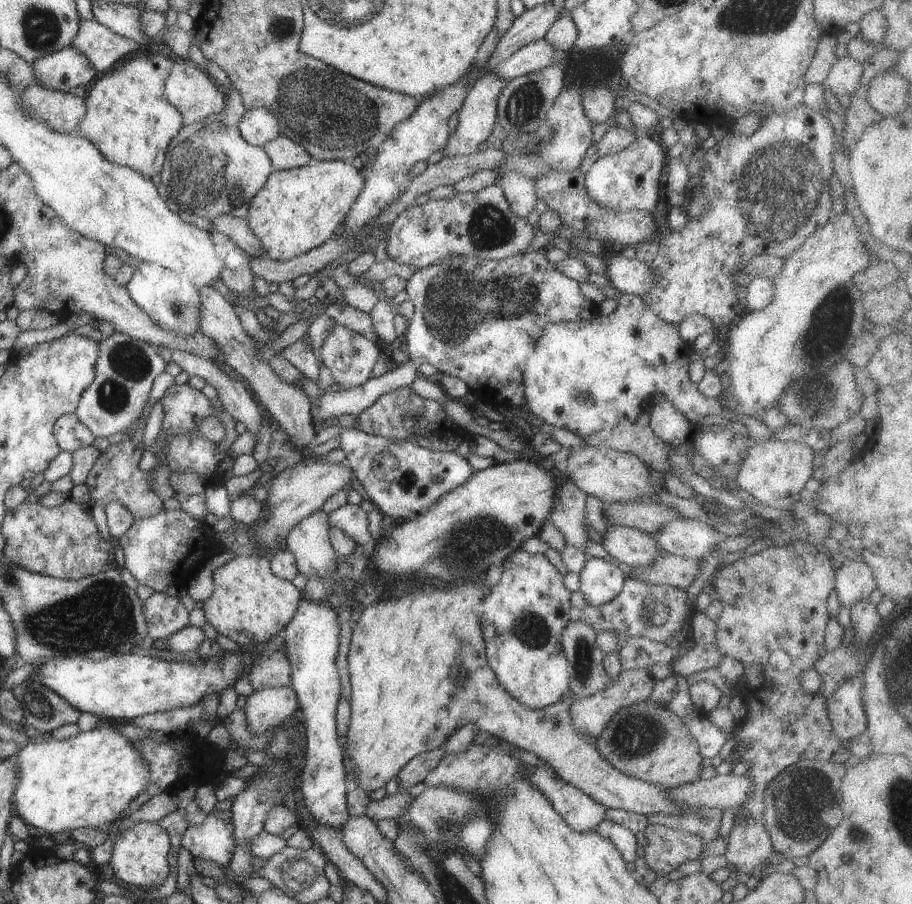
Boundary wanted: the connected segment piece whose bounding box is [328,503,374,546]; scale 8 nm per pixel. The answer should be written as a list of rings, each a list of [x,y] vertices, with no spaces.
[[[346,503],[328,513],[328,524],[348,533],[359,545],[364,546],[373,540],[374,534],[370,532],[368,514],[360,505]]]

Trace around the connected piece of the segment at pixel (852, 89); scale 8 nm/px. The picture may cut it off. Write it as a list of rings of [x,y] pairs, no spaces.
[[[848,55],[837,58],[828,71],[825,83],[836,96],[854,96],[864,74],[864,64]]]

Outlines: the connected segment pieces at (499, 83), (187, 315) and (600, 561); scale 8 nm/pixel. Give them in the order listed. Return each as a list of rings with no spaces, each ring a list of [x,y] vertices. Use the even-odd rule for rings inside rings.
[[[493,71],[484,74],[474,83],[474,86],[468,91],[462,108],[458,111],[458,125],[455,132],[450,133],[448,142],[444,146],[444,157],[469,155],[478,151],[478,145],[492,134],[494,124],[497,122],[499,94],[506,85],[507,81],[504,78],[498,78]]]
[[[140,261],[138,268],[135,268],[133,272],[132,280],[128,282],[126,287],[131,299],[162,330],[176,332],[176,334],[184,336],[188,332],[196,332],[198,328],[201,328],[200,292],[189,277],[160,265]]]
[[[589,556],[580,570],[580,588],[587,606],[604,606],[620,594],[626,575],[614,562],[604,558]]]

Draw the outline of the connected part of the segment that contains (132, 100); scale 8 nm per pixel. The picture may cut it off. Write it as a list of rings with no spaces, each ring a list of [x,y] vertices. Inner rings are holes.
[[[149,52],[140,54],[121,68],[104,73],[101,78],[95,80],[88,98],[85,98],[87,110],[78,128],[78,131],[93,142],[111,163],[129,166],[150,179],[163,170],[171,140],[183,127],[182,114],[164,96],[166,78],[172,70],[172,64],[173,59]]]

